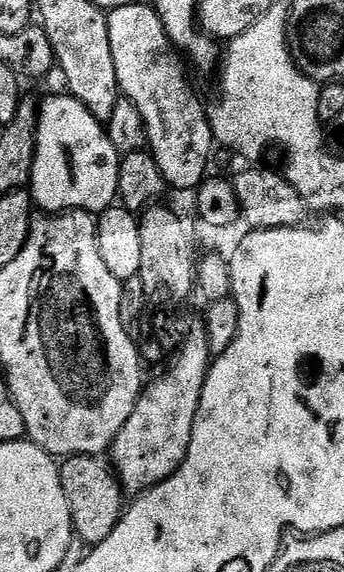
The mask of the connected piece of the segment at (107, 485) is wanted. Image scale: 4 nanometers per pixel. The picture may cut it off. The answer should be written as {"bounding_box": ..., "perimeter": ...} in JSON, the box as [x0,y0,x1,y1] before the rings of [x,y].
{"bounding_box":[58,454,124,547],"perimeter":[[[81,454],[65,459],[61,463],[58,475],[64,488],[64,496],[70,505],[70,517],[74,520],[74,532],[77,541],[87,542],[87,547],[99,546],[116,528],[124,513],[124,492],[112,473],[111,467],[102,463],[98,456]]]}

